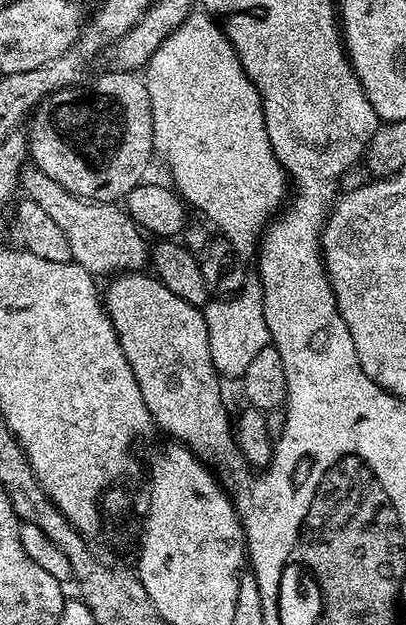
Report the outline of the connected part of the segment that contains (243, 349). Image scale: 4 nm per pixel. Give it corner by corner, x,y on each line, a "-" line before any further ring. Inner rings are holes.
249,286
228,298
210,299
204,313
211,346
211,362
218,377
244,377
247,366
251,366
251,358
255,358
259,350
271,344
269,318
260,287

